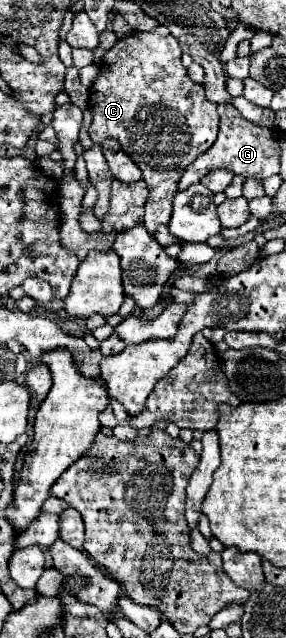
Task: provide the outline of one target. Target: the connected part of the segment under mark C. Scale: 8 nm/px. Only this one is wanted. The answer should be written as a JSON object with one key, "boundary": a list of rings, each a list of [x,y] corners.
{"boundary":[[[156,27],[152,31],[132,31],[130,35],[118,39],[116,45],[104,55],[100,63],[100,73],[90,87],[90,137],[94,143],[102,143],[106,137],[114,137],[116,141],[120,141],[124,153],[128,153],[132,161],[140,167],[142,179],[148,185],[144,225],[150,233],[154,233],[156,225],[168,225],[172,199],[178,191],[178,181],[184,169],[200,153],[210,149],[218,135],[218,105],[210,103],[204,95],[204,87],[188,77],[180,55],[182,49],[168,29]]]}

